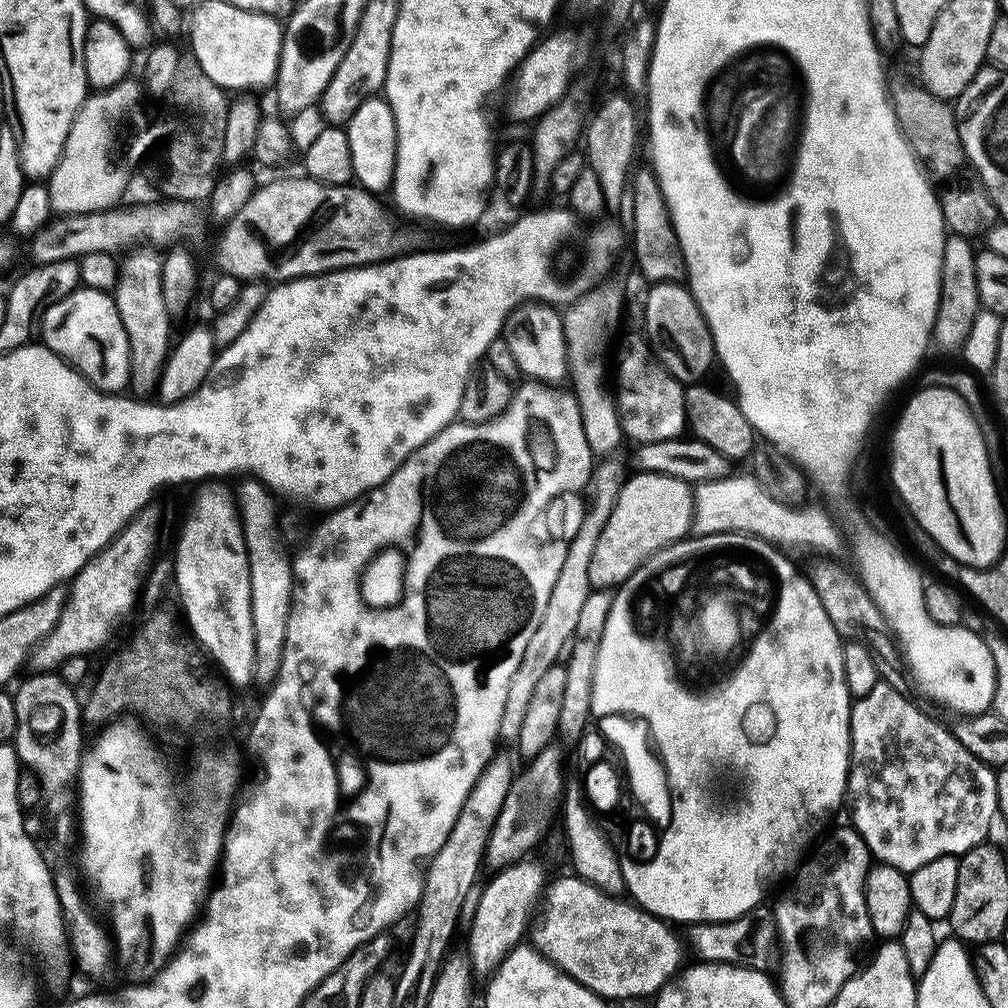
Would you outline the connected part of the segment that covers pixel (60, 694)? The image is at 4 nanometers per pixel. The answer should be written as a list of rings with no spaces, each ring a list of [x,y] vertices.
[[[36,674],[29,680],[20,684],[20,689],[14,692],[16,709],[18,710],[18,730],[16,731],[16,753],[21,765],[31,767],[36,771],[41,785],[45,789],[63,788],[64,783],[73,779],[79,771],[79,762],[82,755],[82,743],[80,744],[80,728],[82,729],[82,704],[74,693],[73,685],[58,674]]]

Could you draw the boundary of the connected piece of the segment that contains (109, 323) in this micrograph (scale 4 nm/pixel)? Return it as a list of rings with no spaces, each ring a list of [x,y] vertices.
[[[83,286],[45,308],[42,317],[42,343],[56,356],[71,364],[95,388],[120,394],[128,388],[128,339],[116,301],[109,293]]]

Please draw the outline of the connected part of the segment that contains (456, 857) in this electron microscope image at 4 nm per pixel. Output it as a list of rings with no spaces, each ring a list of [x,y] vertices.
[[[503,750],[497,751],[481,770],[470,794],[466,794],[466,802],[462,802],[462,810],[458,810],[458,818],[450,830],[450,838],[446,838],[446,842],[442,842],[442,850],[438,850],[438,854],[427,861],[424,892],[420,895],[419,905],[414,912],[416,933],[412,936],[412,949],[408,952],[408,961],[400,976],[395,977],[397,1005],[404,1006],[408,995],[419,986],[424,971],[431,964],[439,965],[442,957],[449,951],[448,943],[456,932],[460,911],[463,910],[464,903],[476,884],[476,875],[484,864],[484,851],[488,845],[490,830],[494,830],[494,822],[502,810],[502,802],[506,802],[506,794],[513,786],[512,760]]]

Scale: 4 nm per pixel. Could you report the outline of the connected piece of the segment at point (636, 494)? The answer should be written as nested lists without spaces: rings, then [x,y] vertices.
[[[640,470],[637,473],[637,476],[629,475],[625,479],[594,546],[589,566],[589,582],[593,589],[615,589],[654,553],[689,535],[693,489],[688,481],[657,472]]]

